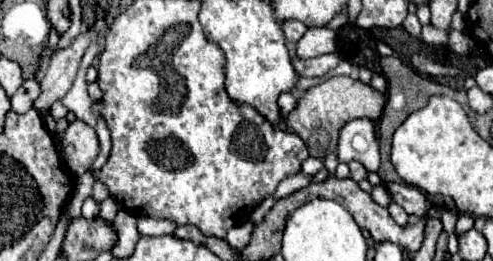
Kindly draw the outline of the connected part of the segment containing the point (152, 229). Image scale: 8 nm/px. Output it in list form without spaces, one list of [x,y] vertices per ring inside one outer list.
[[[137,217],[137,227],[141,235],[169,235],[177,229],[177,225],[173,225],[173,221],[165,221],[165,219],[153,219],[153,217]]]

